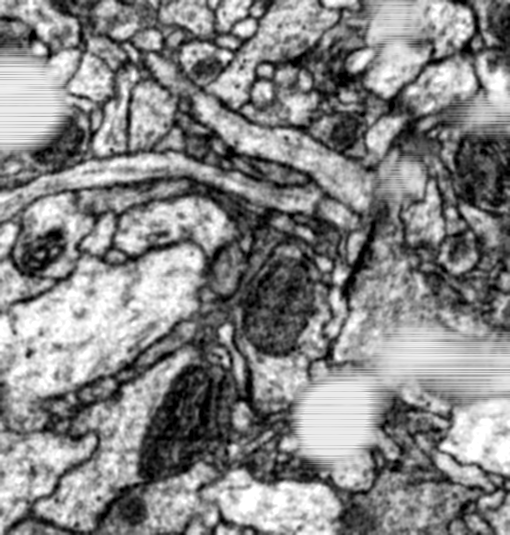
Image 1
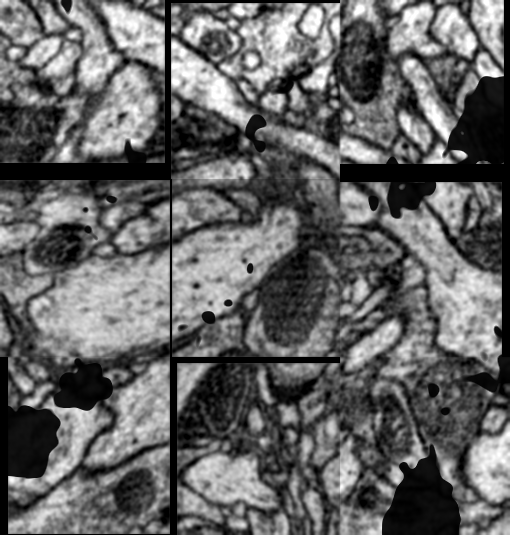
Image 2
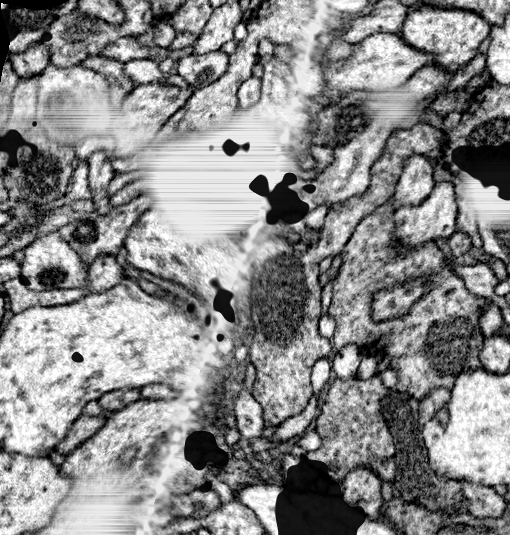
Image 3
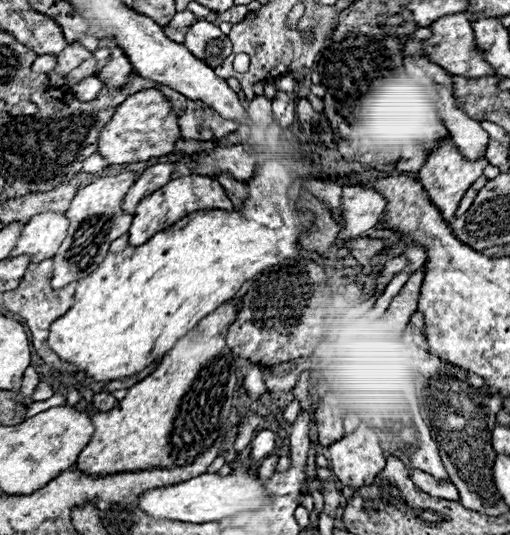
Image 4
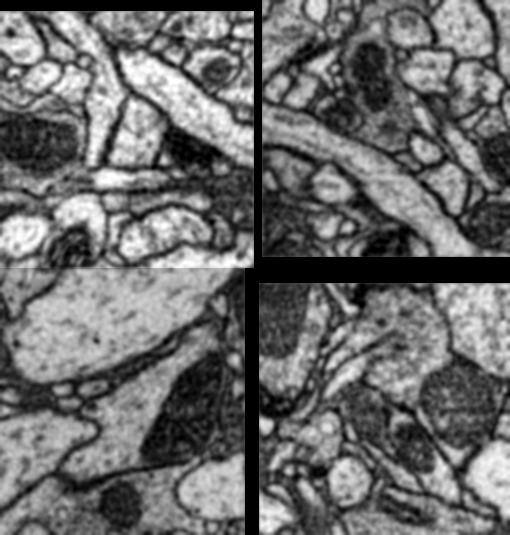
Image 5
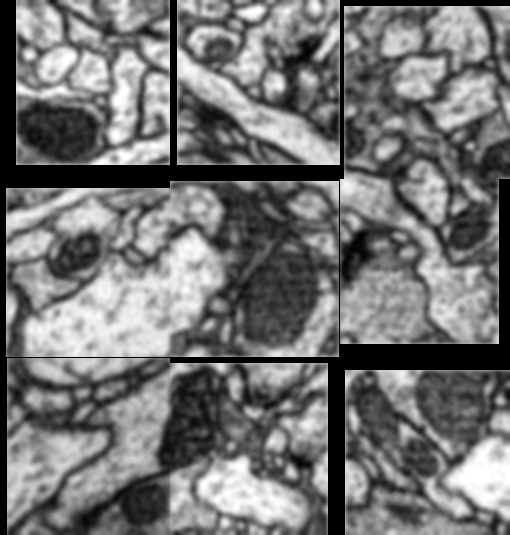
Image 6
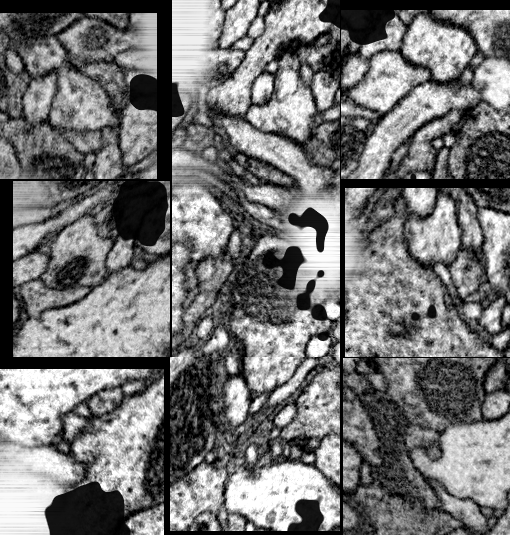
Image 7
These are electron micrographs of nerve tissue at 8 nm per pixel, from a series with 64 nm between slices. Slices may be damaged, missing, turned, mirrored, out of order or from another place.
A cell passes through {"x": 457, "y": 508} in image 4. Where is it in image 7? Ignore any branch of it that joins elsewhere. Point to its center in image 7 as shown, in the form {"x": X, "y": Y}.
{"x": 400, "y": 526}

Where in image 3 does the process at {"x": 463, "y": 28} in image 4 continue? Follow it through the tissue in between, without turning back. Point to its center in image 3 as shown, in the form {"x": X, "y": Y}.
{"x": 384, "y": 64}

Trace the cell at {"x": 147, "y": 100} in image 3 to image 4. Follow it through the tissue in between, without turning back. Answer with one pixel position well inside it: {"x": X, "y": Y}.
{"x": 143, "y": 130}

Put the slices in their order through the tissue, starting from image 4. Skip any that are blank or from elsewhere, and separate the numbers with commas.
4, 2, 5, 6, 1, 7, 3

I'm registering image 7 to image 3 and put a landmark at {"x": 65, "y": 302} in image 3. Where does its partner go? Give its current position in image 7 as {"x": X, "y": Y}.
{"x": 76, "y": 301}

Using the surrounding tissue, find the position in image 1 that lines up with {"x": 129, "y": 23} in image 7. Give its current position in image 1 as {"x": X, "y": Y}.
{"x": 136, "y": 5}

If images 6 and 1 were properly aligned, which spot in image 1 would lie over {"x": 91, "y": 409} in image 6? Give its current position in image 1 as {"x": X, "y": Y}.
{"x": 79, "y": 407}

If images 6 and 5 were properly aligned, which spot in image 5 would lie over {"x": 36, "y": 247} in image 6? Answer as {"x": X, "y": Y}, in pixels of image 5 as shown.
{"x": 23, "y": 246}

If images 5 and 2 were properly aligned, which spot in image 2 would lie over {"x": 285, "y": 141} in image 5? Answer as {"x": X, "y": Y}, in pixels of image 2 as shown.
{"x": 295, "y": 154}

